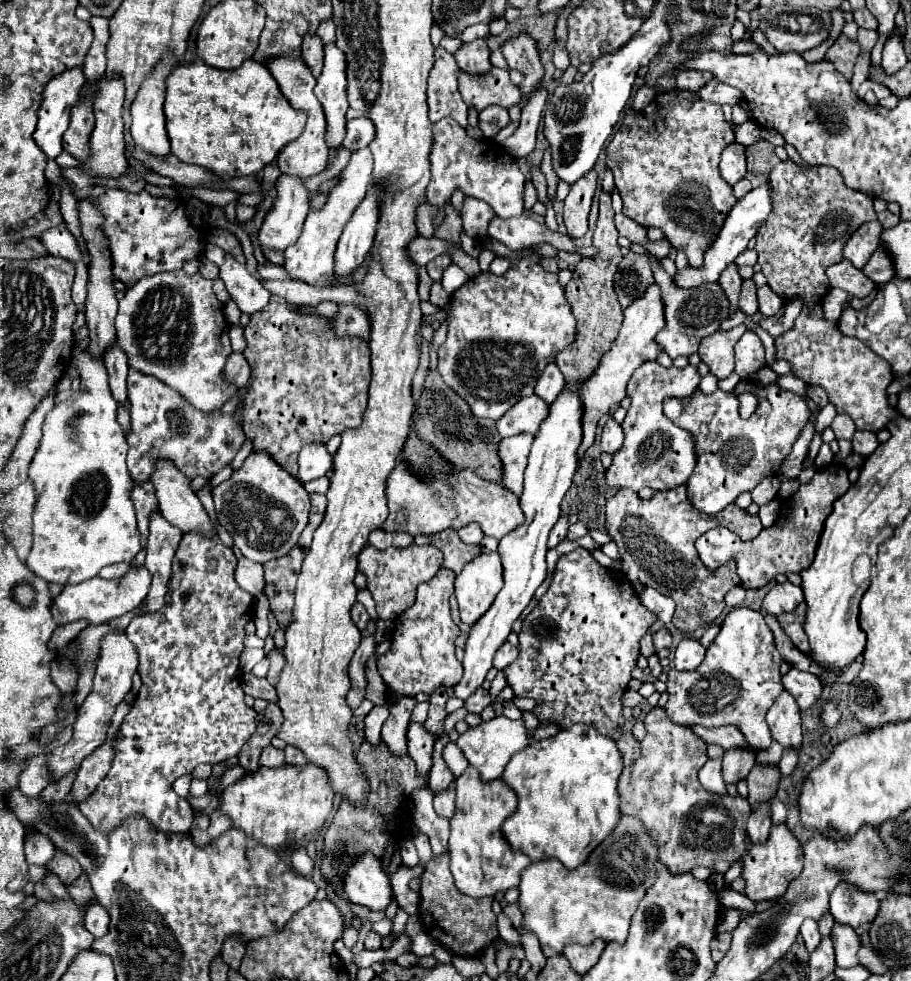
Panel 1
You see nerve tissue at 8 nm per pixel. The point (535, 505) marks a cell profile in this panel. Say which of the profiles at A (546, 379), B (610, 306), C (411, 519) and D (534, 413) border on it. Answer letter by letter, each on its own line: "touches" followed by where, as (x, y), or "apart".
A: touches (557, 394)
B: touches (574, 380)
C: touches (521, 524)
D: touches (543, 420)

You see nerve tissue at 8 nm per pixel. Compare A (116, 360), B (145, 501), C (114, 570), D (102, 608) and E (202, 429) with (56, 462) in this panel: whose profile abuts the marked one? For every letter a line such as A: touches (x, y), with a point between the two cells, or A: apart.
A: touches (108, 383)
B: touches (135, 515)
C: touches (113, 563)
D: touches (81, 581)
E: touches (126, 460)

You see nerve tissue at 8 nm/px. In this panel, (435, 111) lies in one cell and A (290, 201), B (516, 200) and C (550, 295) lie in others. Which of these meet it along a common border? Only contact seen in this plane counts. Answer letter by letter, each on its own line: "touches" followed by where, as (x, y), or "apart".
A: apart
B: touches (453, 119)
C: apart

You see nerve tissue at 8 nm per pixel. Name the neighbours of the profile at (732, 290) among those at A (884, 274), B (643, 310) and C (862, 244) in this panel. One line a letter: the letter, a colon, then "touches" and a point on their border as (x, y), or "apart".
A: apart
B: apart
C: apart

